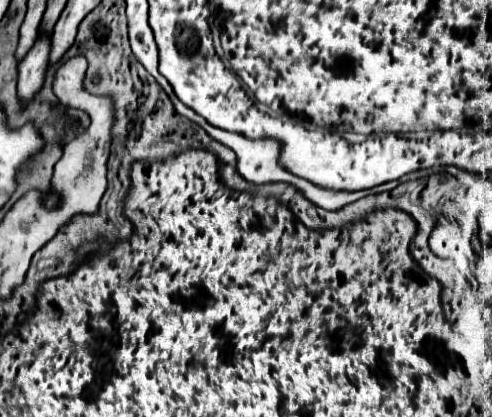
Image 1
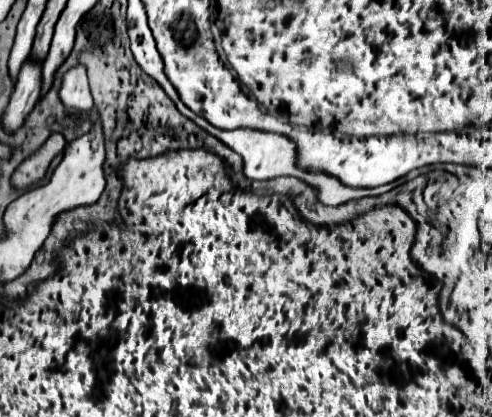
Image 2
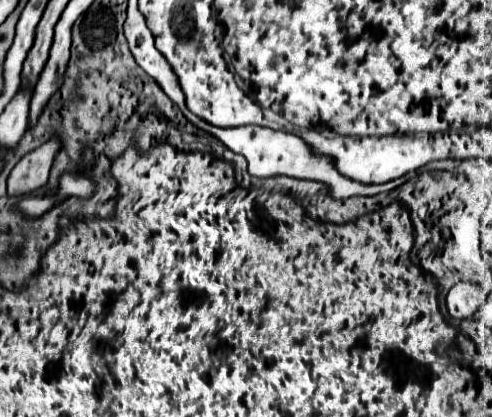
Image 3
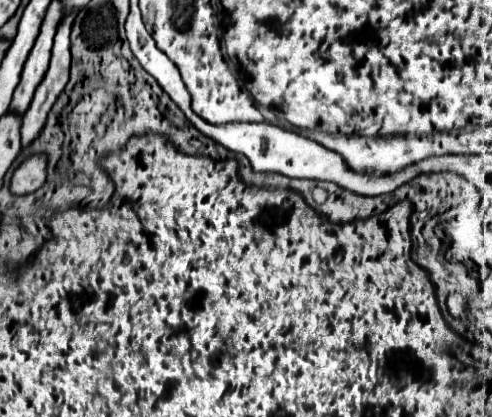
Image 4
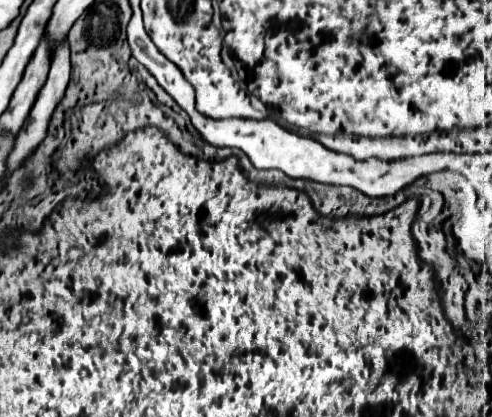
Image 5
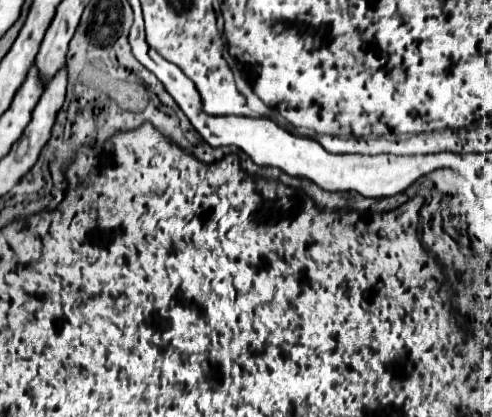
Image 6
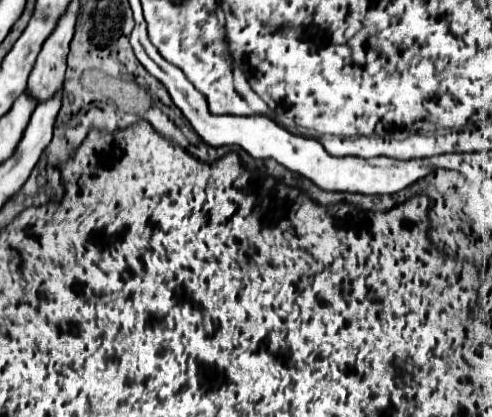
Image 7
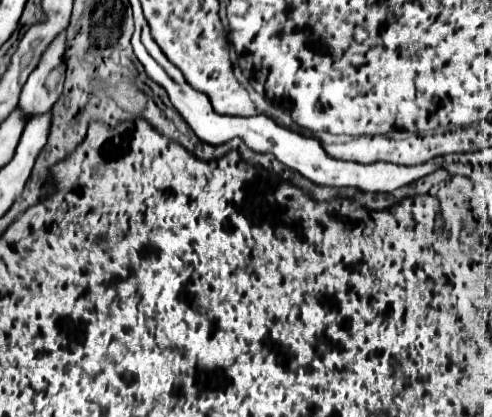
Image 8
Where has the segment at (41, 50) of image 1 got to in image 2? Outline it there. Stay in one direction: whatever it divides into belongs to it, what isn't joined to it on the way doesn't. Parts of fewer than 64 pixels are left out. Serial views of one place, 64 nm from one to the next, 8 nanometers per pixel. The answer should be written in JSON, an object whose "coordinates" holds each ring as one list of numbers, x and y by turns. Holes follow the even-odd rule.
{"coordinates":[[28,58,16,78,16,90,4,114,4,128,14,132,22,126,26,114,34,108,42,94,42,62]]}

